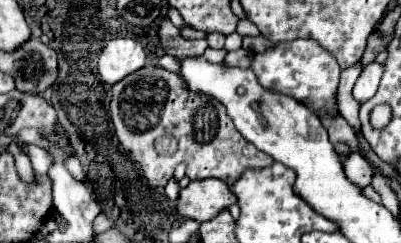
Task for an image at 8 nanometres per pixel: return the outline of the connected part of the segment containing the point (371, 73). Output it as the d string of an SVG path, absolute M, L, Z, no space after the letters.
M371 63L367 65L363 71L361 71L361 77L357 79L355 87L353 87L353 97L359 101L359 103L365 103L369 101L377 89L379 89L379 81L381 81L381 75L383 75L383 63Z

